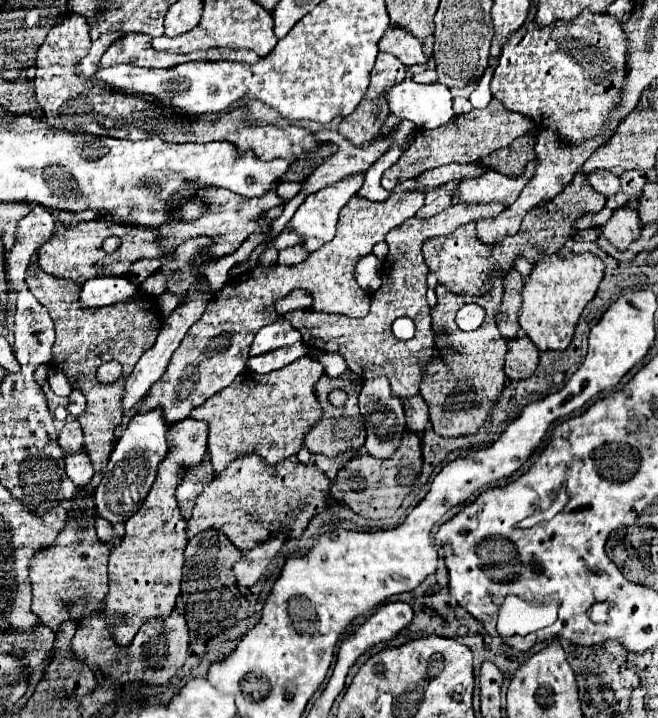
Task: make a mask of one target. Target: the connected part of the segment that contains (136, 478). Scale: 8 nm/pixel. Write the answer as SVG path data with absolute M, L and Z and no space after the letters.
M160 408L150 410L146 414L132 416L126 432L118 440L118 444L110 456L104 476L94 492L98 516L106 518L110 524L118 524L118 522L130 520L140 510L144 498L148 496L148 492L154 484L156 468L166 456L166 448L168 448L166 432L168 432L168 426L164 422Z

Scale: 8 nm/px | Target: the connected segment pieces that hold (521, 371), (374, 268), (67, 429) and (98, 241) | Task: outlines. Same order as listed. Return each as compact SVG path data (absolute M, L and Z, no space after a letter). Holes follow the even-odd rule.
M518 332L514 340L508 342L508 352L504 360L504 372L512 380L524 380L534 374L538 366L538 348L532 344L532 340L524 334Z
M374 254L360 258L360 262L356 264L356 282L364 292L372 294L376 292L376 288L380 288L380 268L382 262Z
M66 424L60 432L58 444L62 446L64 452L76 452L78 448L82 448L84 446L84 436L82 436L80 424Z
M110 220L80 222L76 226L56 224L50 240L38 252L38 266L56 278L68 278L76 284L84 284L94 276L126 276L130 266L142 258L162 258L162 246L156 240L156 232L150 228L140 228L132 224L116 224ZM106 238L120 238L120 248L112 254L104 252L102 244Z

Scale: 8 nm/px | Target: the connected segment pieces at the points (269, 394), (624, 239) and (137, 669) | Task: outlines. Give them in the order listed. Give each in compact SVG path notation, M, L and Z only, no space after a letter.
M322 354L320 362L310 356L302 356L270 374L244 370L230 386L214 394L204 406L194 408L190 416L196 420L206 420L210 426L208 452L216 474L244 454L258 454L268 464L296 456L304 444L306 432L322 416L322 408L314 396L314 384L322 376L322 366L332 378L346 370L346 360L340 354Z
M622 206L614 210L610 220L602 226L602 232L618 250L626 250L634 240L638 240L640 228L638 212L630 206Z
M98 608L98 612L90 612L76 630L72 650L76 658L84 660L90 668L96 668L120 682L144 680L154 686L164 686L184 666L184 660L188 656L188 624L178 610L174 610L168 618L152 618L150 622L146 622L146 626L138 630L130 646L116 644L108 626L110 624L104 618L104 608Z

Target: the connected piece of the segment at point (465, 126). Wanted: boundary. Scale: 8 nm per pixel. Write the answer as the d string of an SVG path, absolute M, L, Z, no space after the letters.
M494 98L488 104L488 108L472 110L472 112L462 114L462 116L454 116L448 124L444 124L436 130L418 128L414 132L412 144L404 150L400 160L384 172L382 186L386 190L394 190L396 184L400 184L404 180L412 180L426 170L432 170L432 168L438 168L438 166L444 166L450 162L478 162L480 158L492 154L494 150L512 144L518 136L526 134L532 128L534 128L532 120L528 120L522 114L514 114L514 112L506 110L502 106L502 102Z

